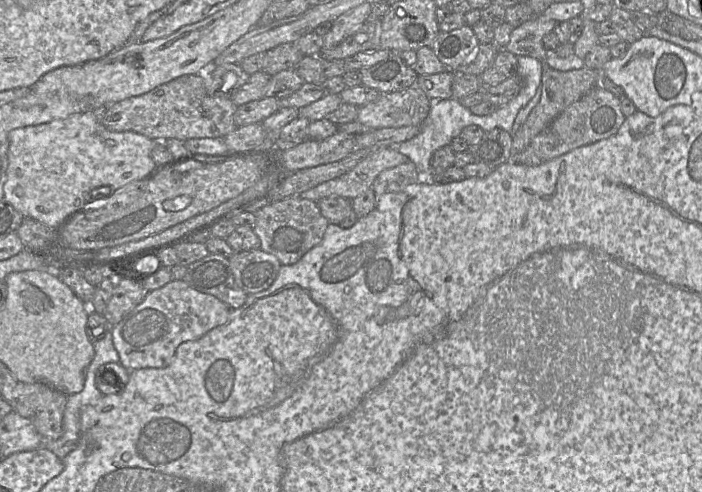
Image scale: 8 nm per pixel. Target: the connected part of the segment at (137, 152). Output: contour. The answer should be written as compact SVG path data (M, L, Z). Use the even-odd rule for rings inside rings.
M92 110L12 130L8 134L8 141L8 167L3 200L25 219L34 219L51 229L76 208L89 202L100 202L100 199L94 199L97 195L109 197L115 190L132 181L148 178L157 166L151 157L156 141L133 131L109 131L98 121Z

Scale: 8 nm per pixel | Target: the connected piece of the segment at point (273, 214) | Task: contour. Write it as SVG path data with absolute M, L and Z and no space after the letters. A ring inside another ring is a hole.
M301 197L271 202L255 214L256 222L253 229L261 241L260 249L276 256L282 265L295 264L318 245L330 224L321 213L318 202Z

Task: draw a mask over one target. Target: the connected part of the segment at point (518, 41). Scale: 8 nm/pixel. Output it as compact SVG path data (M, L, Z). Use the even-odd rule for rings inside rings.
M534 16L513 29L506 48L516 56L529 56L546 60L543 37L554 30L557 21Z

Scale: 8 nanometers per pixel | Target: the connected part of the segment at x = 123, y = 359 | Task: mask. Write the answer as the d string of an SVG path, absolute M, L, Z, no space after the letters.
M172 280L148 292L143 301L112 329L120 363L129 371L165 368L172 362L181 344L198 340L225 324L231 310L215 296L192 288L186 281Z

